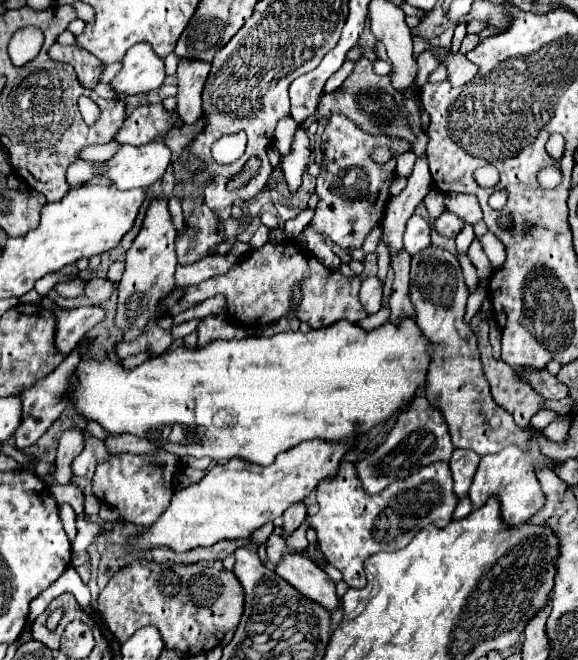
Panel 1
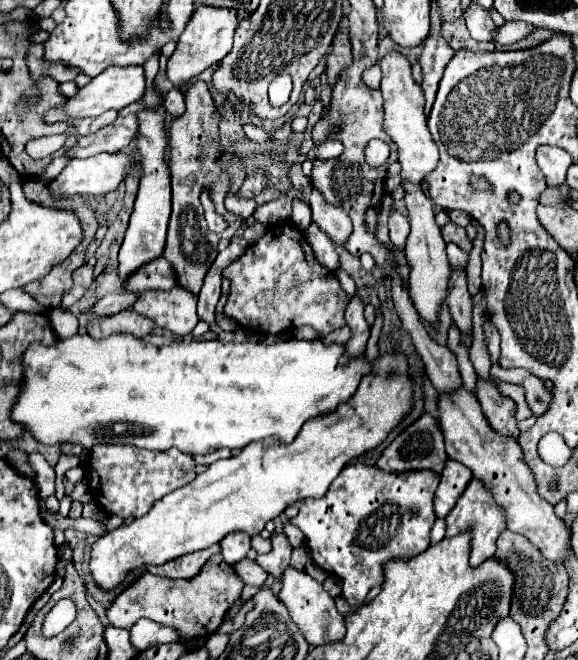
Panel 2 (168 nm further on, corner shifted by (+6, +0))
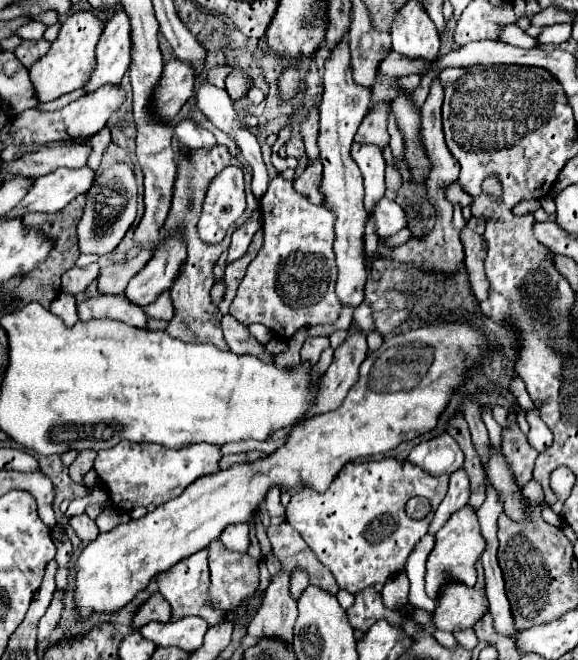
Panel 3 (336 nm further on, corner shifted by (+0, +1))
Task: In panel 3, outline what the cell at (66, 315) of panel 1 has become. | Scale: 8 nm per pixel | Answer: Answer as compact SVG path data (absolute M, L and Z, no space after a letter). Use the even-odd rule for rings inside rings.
M181 237L161 239L153 259L139 271L125 289L125 299L145 307L153 303L163 291L173 285L181 265L185 261L185 243Z

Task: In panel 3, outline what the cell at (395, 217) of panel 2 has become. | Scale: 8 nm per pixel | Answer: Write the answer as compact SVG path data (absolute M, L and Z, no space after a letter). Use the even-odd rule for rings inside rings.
M385 197L373 207L371 215L375 217L375 227L377 227L379 237L391 237L403 227L407 227L407 215L403 207Z

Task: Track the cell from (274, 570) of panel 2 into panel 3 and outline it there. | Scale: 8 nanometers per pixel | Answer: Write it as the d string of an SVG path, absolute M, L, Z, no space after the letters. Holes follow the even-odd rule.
M281 567L279 573L271 579L271 585L265 591L265 599L251 625L247 635L253 637L279 637L283 641L293 639L293 625L297 619L297 601L289 591L289 573Z

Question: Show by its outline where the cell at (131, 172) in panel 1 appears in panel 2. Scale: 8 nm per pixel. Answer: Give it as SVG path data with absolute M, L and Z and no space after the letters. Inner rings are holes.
M99 154L99 156L91 156L85 160L69 160L67 166L63 168L63 172L51 180L47 184L51 198L59 200L59 198L67 198L67 196L75 196L75 194L93 194L93 196L103 196L107 192L117 190L117 186L127 178L127 172L135 166L137 162L125 154Z

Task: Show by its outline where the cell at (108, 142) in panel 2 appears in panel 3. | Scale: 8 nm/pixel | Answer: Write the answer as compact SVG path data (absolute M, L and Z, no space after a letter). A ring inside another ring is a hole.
M71 143L63 147L47 147L37 153L27 153L15 161L3 161L5 169L1 169L1 175L5 173L3 179L23 175L23 177L41 177L57 167L73 167L79 169L87 165L87 157L91 155L93 147L85 143Z

